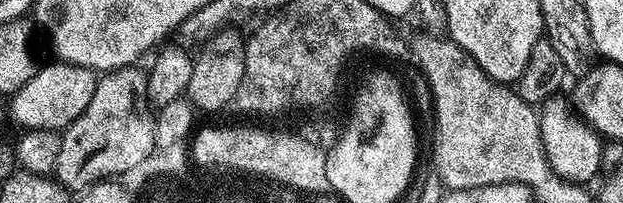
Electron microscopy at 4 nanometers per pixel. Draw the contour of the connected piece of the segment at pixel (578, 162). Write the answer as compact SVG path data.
M556 94L545 101L538 109L541 142L547 155L547 165L560 180L580 186L586 185L595 175L600 175L601 150L603 140L598 132L575 111L572 101Z

